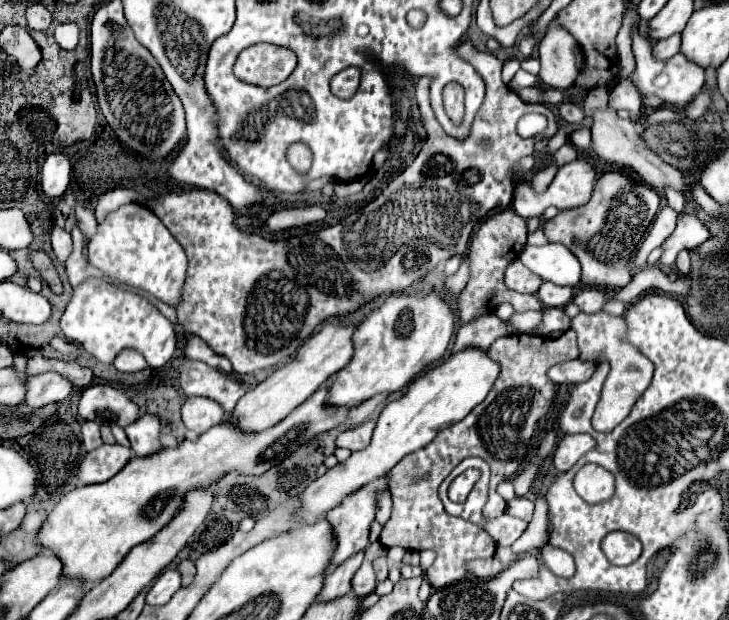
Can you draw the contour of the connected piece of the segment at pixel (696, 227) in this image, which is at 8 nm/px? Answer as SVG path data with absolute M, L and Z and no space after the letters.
M683 214L677 220L677 228L673 234L661 244L661 268L673 268L675 258L681 250L691 250L699 244L703 244L709 238L707 226L695 216L695 214Z

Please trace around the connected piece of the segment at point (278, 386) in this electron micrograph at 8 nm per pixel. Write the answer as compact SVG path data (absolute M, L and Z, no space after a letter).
M327 320L319 332L315 332L305 344L299 348L297 356L283 368L275 370L267 380L251 388L235 406L231 414L225 416L225 422L239 426L245 432L259 432L281 422L289 412L293 412L299 404L303 404L321 384L329 380L331 374L339 372L353 356L353 326L343 326L341 322Z

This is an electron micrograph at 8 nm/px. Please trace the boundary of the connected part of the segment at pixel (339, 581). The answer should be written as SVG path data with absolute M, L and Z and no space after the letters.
M363 552L351 556L341 566L337 566L329 576L325 576L323 588L317 594L315 602L329 602L333 598L347 596L351 592L351 578L353 578L355 570L361 566L361 560L363 560Z

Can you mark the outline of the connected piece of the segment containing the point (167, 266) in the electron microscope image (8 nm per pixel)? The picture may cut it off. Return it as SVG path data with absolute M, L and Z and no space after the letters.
M127 204L117 212L111 212L89 240L87 256L89 262L105 276L121 284L141 288L173 308L181 304L187 256L165 224L155 214L147 214L147 206Z

